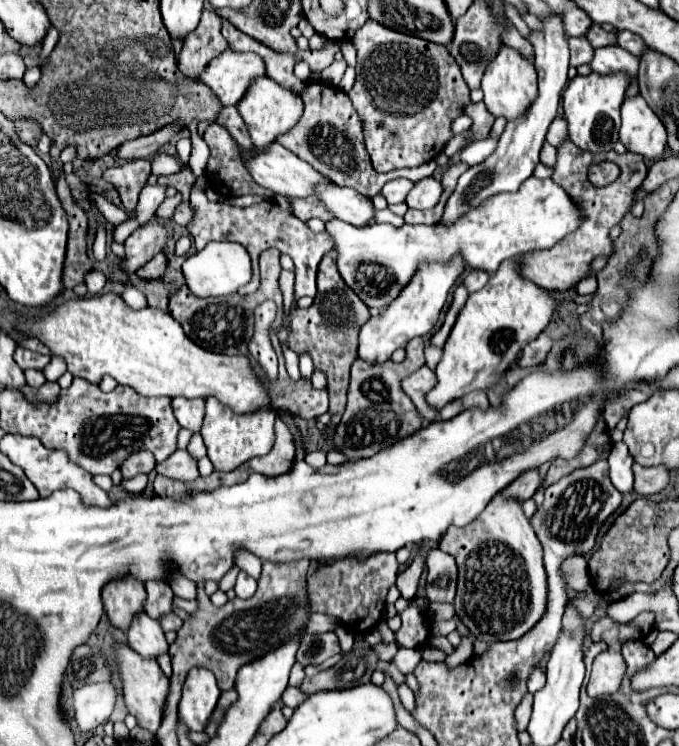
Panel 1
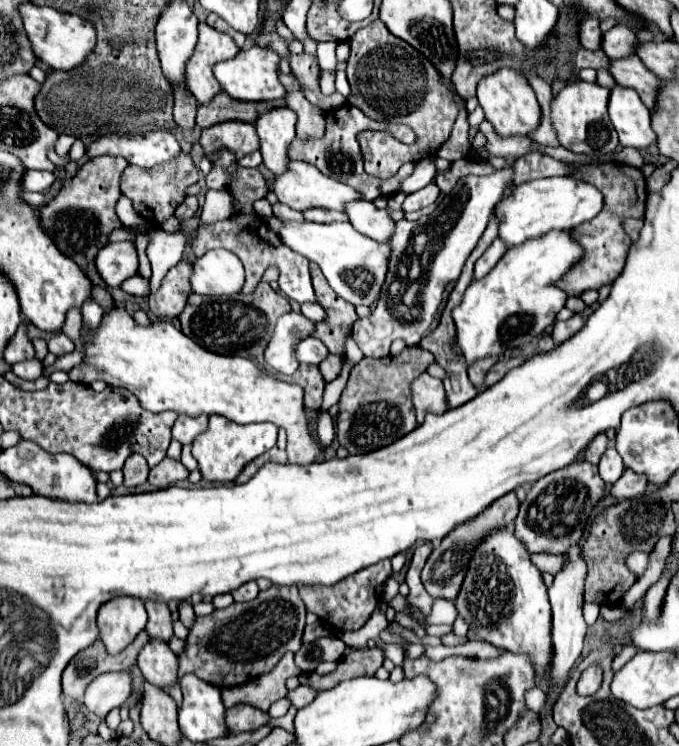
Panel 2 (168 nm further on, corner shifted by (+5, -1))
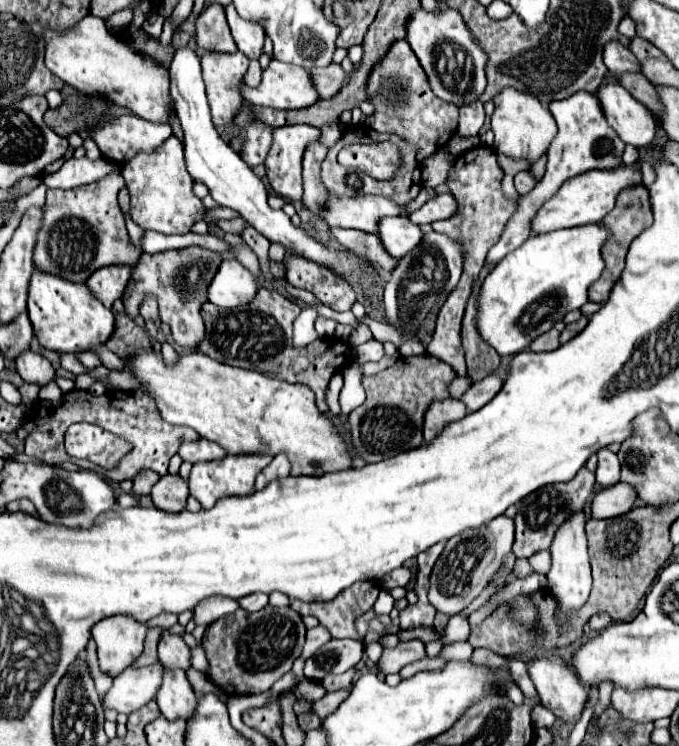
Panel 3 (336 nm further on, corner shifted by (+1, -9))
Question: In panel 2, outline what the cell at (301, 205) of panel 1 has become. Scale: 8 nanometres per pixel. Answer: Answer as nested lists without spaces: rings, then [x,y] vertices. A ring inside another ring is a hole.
[[[324,209],[304,211],[304,217],[306,217],[306,221],[314,221],[314,223],[332,223],[332,221],[346,221],[348,219],[344,213],[324,211]]]

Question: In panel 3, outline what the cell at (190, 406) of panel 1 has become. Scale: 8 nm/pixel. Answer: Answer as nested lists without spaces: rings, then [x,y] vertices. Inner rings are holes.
[[[204,437],[196,439],[196,441],[184,441],[178,449],[178,455],[184,459],[184,461],[190,461],[190,463],[198,463],[198,461],[214,461],[214,459],[222,459],[226,455],[226,451],[218,445],[218,443],[212,443]]]

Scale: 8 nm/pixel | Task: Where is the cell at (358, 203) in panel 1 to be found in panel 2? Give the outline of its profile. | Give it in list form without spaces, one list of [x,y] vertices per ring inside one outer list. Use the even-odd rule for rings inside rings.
[[[370,201],[350,203],[348,205],[348,219],[356,227],[356,231],[364,233],[366,237],[372,237],[374,241],[388,243],[394,235],[394,221],[388,213],[388,209],[378,209]]]

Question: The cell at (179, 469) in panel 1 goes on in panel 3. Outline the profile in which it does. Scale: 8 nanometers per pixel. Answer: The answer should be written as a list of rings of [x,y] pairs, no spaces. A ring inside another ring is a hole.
[[[164,475],[152,487],[152,501],[156,507],[176,513],[186,507],[188,499],[188,483],[180,475]]]

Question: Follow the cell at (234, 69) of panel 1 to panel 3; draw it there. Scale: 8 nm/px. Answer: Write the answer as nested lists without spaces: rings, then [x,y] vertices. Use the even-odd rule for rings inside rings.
[[[276,59],[262,71],[258,87],[248,87],[246,81],[240,81],[240,95],[252,105],[272,109],[302,109],[318,101],[308,71]]]

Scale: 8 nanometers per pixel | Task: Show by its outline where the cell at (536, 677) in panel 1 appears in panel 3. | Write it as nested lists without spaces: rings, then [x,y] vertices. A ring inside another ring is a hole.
[[[536,705],[532,709],[532,721],[536,727],[548,727],[550,729],[554,723],[554,715],[548,709],[544,709],[542,705]]]

